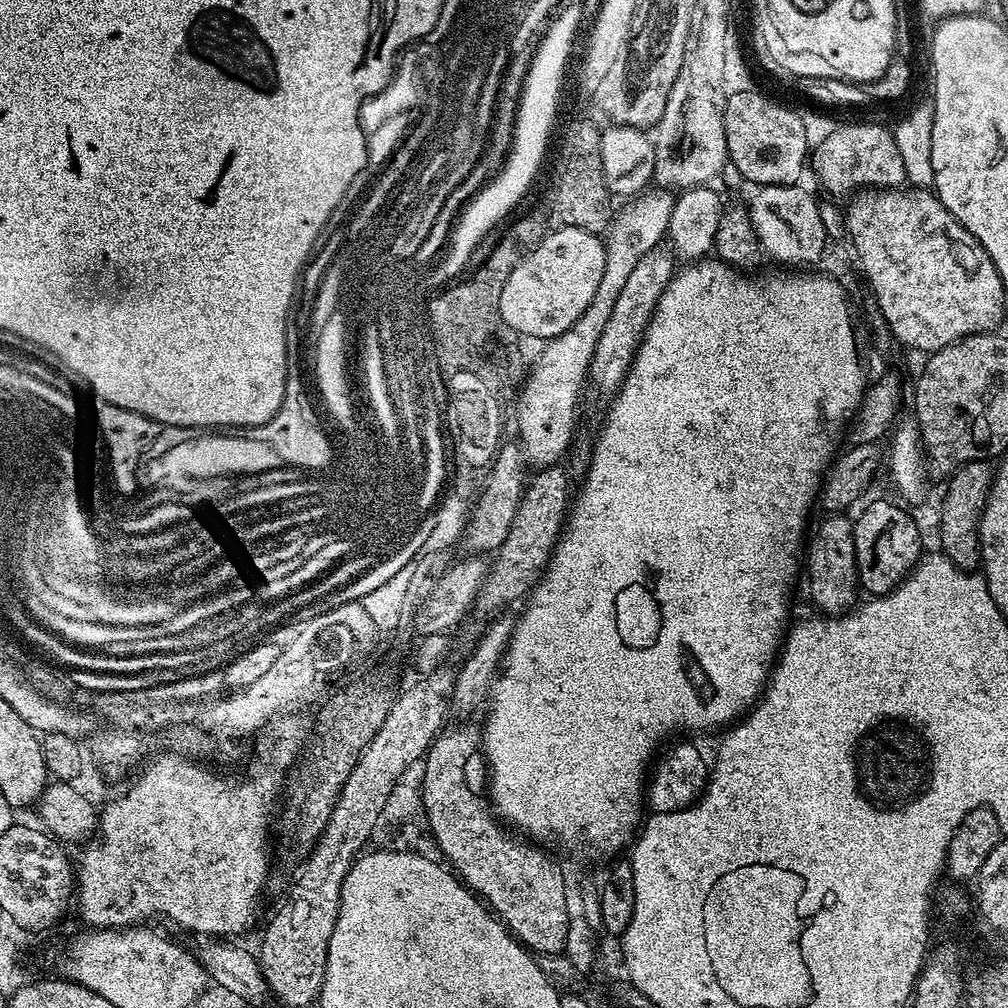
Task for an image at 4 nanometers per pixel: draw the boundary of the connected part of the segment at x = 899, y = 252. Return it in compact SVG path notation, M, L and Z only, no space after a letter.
M914 187L904 191L861 191L851 201L853 204L849 206L846 218L849 237L856 247L859 271L860 268L864 271L866 284L877 291L884 315L892 320L896 335L921 348L937 348L937 344L944 344L956 335L975 336L978 332L999 329L1004 320L1006 289L990 254L986 254L978 238L942 206L935 191Z

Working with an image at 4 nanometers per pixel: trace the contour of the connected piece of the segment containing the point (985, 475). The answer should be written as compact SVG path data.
M987 459L972 460L961 464L947 477L948 489L944 492L944 501L940 504L940 548L939 551L950 558L952 562L965 570L972 570L980 564L980 519L988 501L988 492L992 489L994 479L993 465L988 465Z

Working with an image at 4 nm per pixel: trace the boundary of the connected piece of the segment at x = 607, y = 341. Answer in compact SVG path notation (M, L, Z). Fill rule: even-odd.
M660 246L642 254L642 259L638 261L638 266L634 266L626 286L615 293L614 310L606 322L606 330L602 330L602 338L598 338L598 346L594 346L594 358L588 367L591 387L593 384L598 391L612 394L624 383L624 377L636 361L636 352L644 340L644 332L652 321L654 310L674 275L672 260L674 261L673 253L668 250L663 252L663 247Z

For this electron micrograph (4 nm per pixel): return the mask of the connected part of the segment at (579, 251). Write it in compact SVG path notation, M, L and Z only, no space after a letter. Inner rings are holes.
M562 228L543 238L539 247L524 258L524 266L520 268L520 274L524 272L528 276L526 284L522 288L516 286L516 282L518 282L516 275L510 280L512 296L516 292L516 298L518 298L518 312L516 312L516 308L510 308L510 310L514 310L514 316L510 322L518 328L524 329L525 332L538 334L538 337L544 341L549 341L552 337L560 336L566 330L570 330L570 326L574 326L574 322L578 322L582 310L586 310L586 306L590 306L590 298L594 298L594 290L598 290L598 282L602 282L604 240L598 237L596 232L587 232L581 228Z

